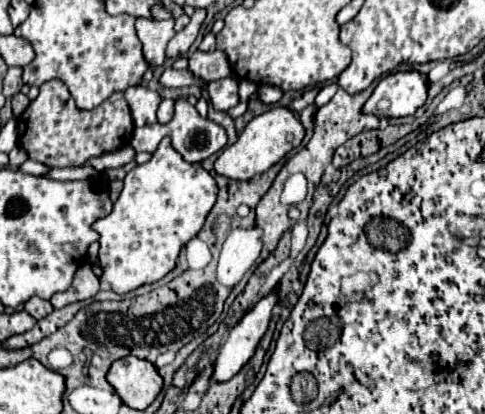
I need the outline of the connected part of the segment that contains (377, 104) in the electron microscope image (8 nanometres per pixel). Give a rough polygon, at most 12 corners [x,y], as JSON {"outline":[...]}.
{"outline":[[418,72],[384,76],[362,106],[378,118],[412,116],[428,96]]}

